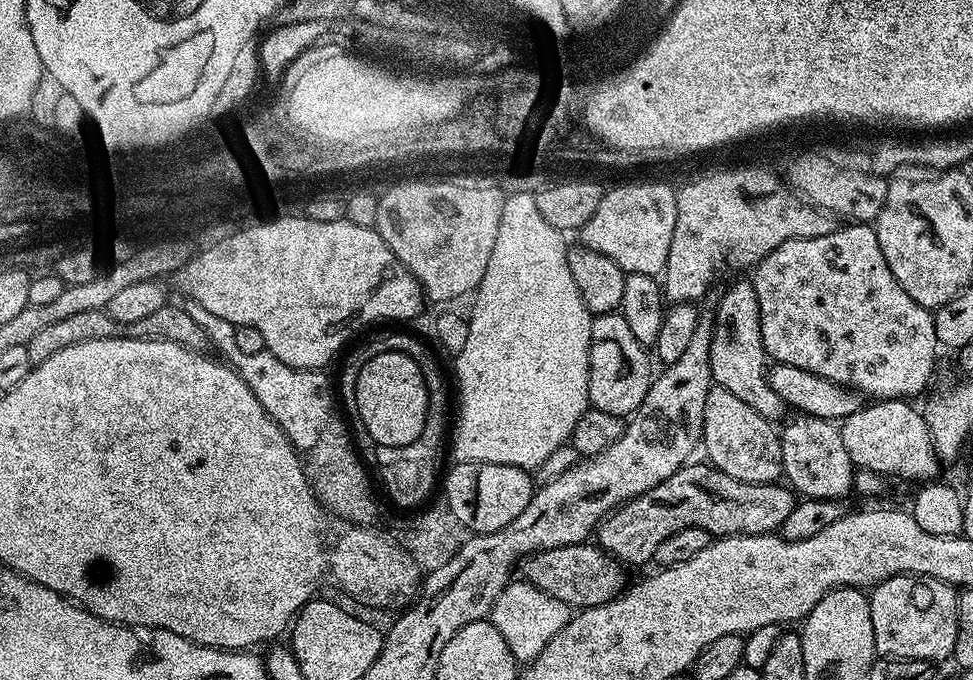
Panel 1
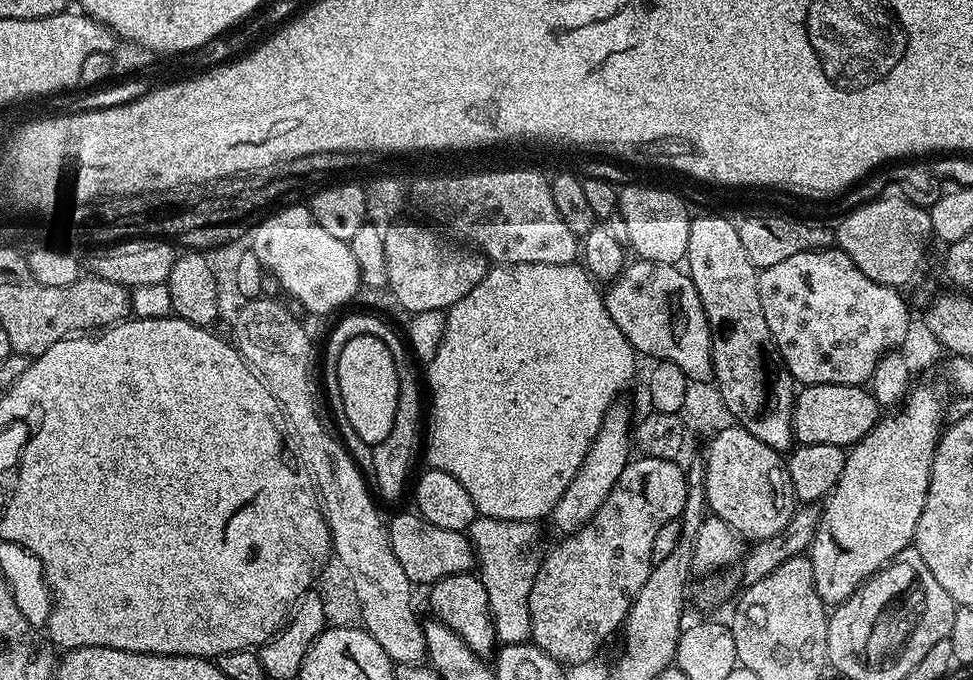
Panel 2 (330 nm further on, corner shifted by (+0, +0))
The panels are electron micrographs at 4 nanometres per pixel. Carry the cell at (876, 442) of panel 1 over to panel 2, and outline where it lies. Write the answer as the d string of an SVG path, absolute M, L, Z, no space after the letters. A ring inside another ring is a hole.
M810 384L801 387L796 394L796 405L792 408L792 435L797 445L819 444L825 449L838 446L847 449L866 438L870 430L880 421L882 406L867 387L859 384Z

